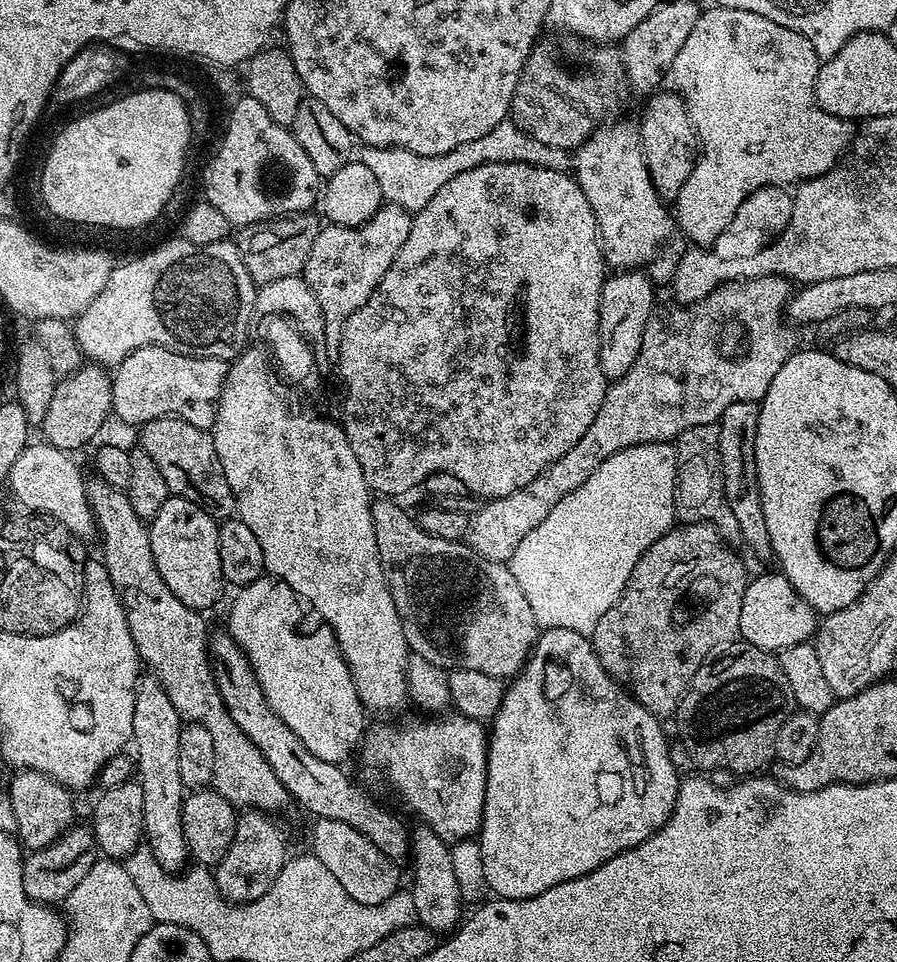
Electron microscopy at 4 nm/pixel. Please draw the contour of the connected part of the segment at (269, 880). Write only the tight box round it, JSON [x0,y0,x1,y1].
[214,810,290,904]

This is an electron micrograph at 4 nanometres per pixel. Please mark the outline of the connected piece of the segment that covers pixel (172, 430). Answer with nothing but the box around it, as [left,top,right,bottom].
[138,416,235,522]

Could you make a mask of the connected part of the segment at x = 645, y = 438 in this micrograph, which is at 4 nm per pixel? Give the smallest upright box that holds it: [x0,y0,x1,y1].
[466,274,794,561]

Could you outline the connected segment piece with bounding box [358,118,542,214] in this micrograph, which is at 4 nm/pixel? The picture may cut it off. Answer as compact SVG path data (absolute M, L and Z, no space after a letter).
M509 118L498 122L490 134L482 134L482 138L474 138L474 142L466 142L463 146L454 146L446 154L437 156L423 156L414 154L410 150L401 148L379 148L378 146L364 146L359 149L358 162L367 166L374 174L385 201L402 206L410 213L418 213L450 178L458 178L458 174L466 170L474 170L474 166L487 164L529 164L541 166L542 145L536 138L530 138L516 125L516 121Z

